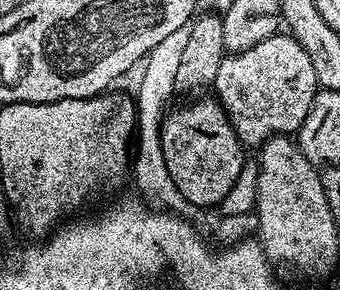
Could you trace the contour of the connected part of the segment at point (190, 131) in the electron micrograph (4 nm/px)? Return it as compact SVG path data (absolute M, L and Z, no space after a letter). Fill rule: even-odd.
M198 96L187 106L179 110L171 109L162 120L162 151L164 152L164 164L168 164L168 176L172 176L174 190L182 193L194 206L221 207L224 196L232 192L232 184L236 184L236 176L240 176L244 159L244 147L236 136L224 108L213 97Z

